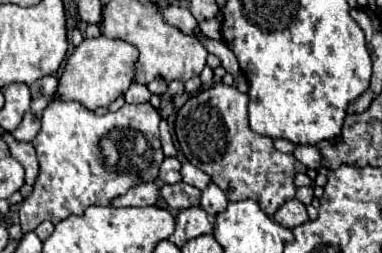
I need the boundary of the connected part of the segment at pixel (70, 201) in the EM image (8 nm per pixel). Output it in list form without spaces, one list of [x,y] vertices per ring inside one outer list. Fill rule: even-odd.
[[[51,101],[43,111],[43,127],[31,141],[37,151],[41,171],[33,185],[33,193],[19,207],[23,235],[35,231],[35,227],[43,221],[57,225],[71,215],[83,215],[91,205],[109,205],[115,197],[125,195],[133,185],[155,181],[159,165],[165,159],[159,143],[159,121],[161,117],[151,103],[125,103],[115,113],[97,115],[77,101]]]

